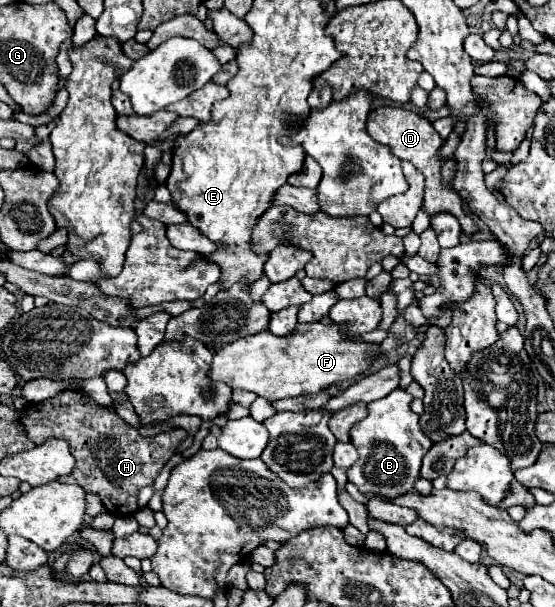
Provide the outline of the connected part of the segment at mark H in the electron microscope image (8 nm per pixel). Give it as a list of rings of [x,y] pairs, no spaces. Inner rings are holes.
[[[60,392],[58,396],[28,406],[22,414],[22,424],[28,430],[28,438],[34,444],[42,444],[48,438],[64,438],[70,442],[70,450],[76,458],[76,466],[70,476],[62,476],[62,482],[74,482],[84,492],[100,496],[106,512],[112,516],[132,516],[138,510],[136,494],[140,488],[154,484],[164,464],[176,454],[176,448],[186,440],[186,430],[174,428],[156,438],[142,438],[138,430],[126,424],[112,406],[96,404],[86,392]]]

